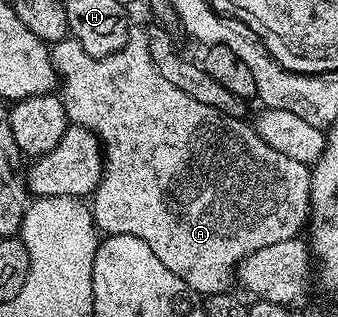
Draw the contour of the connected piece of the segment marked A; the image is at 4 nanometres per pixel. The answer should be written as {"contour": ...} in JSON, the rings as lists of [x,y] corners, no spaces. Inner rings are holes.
{"contour":[[[131,28],[126,35],[126,42],[120,51],[107,57],[93,57],[80,47],[80,43],[73,39],[63,39],[53,46],[52,56],[54,67],[60,78],[60,96],[62,106],[66,112],[66,120],[71,125],[82,125],[86,129],[93,129],[104,154],[104,168],[98,184],[93,186],[94,205],[92,216],[94,224],[103,234],[136,235],[136,239],[144,239],[148,247],[152,247],[152,255],[172,271],[172,275],[180,275],[184,283],[193,289],[195,294],[209,295],[211,293],[225,293],[231,288],[236,277],[236,270],[248,255],[260,251],[260,247],[272,247],[272,243],[284,243],[288,239],[298,237],[303,232],[310,214],[310,174],[311,166],[296,163],[296,159],[288,159],[288,155],[280,155],[280,151],[268,147],[264,139],[260,139],[251,124],[241,117],[229,117],[216,107],[208,107],[208,103],[199,103],[192,99],[192,95],[184,95],[156,71],[156,63],[152,63],[152,55],[148,51],[147,30]]]}

